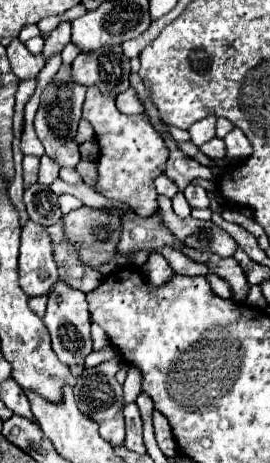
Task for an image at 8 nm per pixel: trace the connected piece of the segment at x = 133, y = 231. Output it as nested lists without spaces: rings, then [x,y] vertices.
[[[133,212],[123,220],[121,236],[117,242],[119,254],[131,254],[137,250],[153,252],[161,246],[175,246],[179,250],[179,240],[171,234],[171,230],[163,224],[163,220],[155,214],[151,218],[135,216]]]

